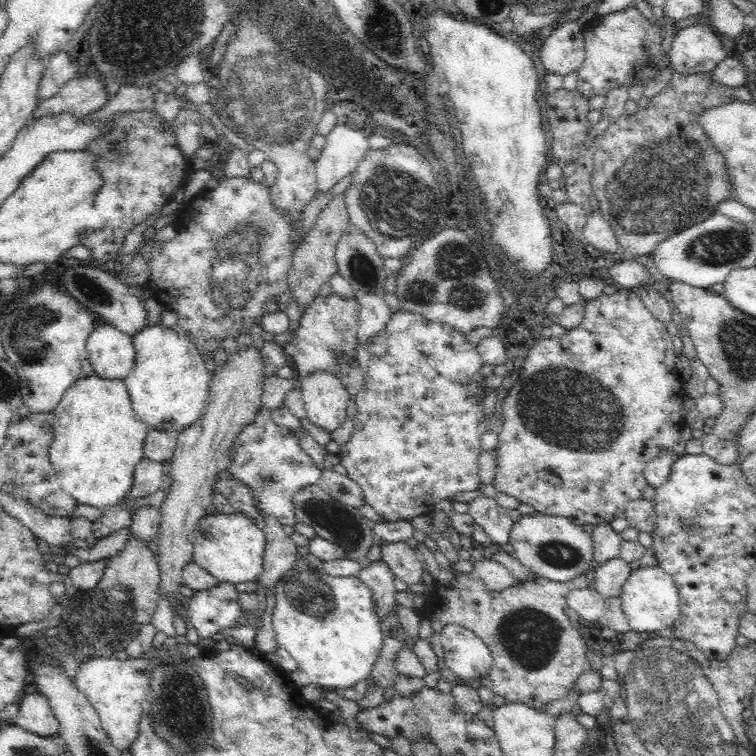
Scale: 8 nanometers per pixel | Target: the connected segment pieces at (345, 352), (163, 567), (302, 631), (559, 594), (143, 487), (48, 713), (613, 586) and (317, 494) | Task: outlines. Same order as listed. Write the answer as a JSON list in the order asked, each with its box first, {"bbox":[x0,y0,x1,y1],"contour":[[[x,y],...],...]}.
[{"bbox":[280,293,359,379],"contour":[[[316,293],[311,303],[302,307],[298,326],[291,334],[291,340],[283,344],[280,351],[293,362],[295,374],[302,379],[314,372],[331,372],[340,376],[340,360],[352,362],[359,347],[356,323],[359,303],[357,299],[344,299],[332,293],[322,295]]]},{"bbox":[155,350,265,598],"contour":[[[242,350],[238,356],[230,355],[230,364],[210,378],[210,398],[206,400],[200,416],[178,433],[173,456],[167,461],[170,463],[172,485],[158,508],[160,522],[155,544],[157,563],[160,564],[160,592],[167,598],[180,596],[184,565],[193,557],[194,530],[213,506],[216,492],[212,486],[228,468],[228,446],[234,444],[236,436],[252,422],[258,408],[263,406],[260,396],[265,377],[261,373],[256,350]]]},{"bbox":[271,560,383,691],"contour":[[[300,560],[294,564],[292,569],[282,574],[280,583],[276,586],[276,591],[276,605],[271,619],[275,632],[275,640],[284,651],[287,651],[292,660],[296,662],[297,668],[306,672],[311,684],[318,684],[325,691],[328,691],[336,688],[352,688],[354,684],[358,684],[362,680],[368,680],[374,665],[378,662],[383,641],[381,626],[379,625],[380,617],[378,617],[378,611],[376,611],[376,599],[374,599],[374,592],[369,586],[362,582],[362,580],[359,580],[357,576],[328,576],[328,574],[324,573],[324,570],[314,569],[312,566],[305,565],[304,561]]]},{"bbox":[416,543,590,712],"contour":[[[424,543],[418,547],[416,557],[425,570],[434,572],[435,586],[438,582],[438,588],[434,592],[440,602],[440,608],[444,610],[444,614],[448,614],[442,618],[440,612],[436,612],[429,620],[434,629],[429,642],[438,658],[441,677],[447,678],[452,686],[466,684],[466,679],[454,674],[445,663],[443,644],[440,641],[443,627],[457,624],[478,636],[486,648],[489,648],[492,657],[489,671],[479,676],[476,682],[488,686],[494,694],[504,696],[508,703],[522,703],[528,705],[528,708],[545,712],[545,706],[550,702],[566,698],[568,693],[575,689],[576,680],[588,666],[587,650],[584,638],[570,623],[564,608],[567,606],[566,598],[573,589],[590,589],[586,571],[562,583],[535,576],[534,580],[523,581],[522,585],[517,582],[502,592],[492,593],[474,573],[458,574],[457,580],[448,580],[444,574],[438,572],[438,563]]]},{"bbox":[124,456,164,502],"contour":[[[143,456],[139,464],[136,464],[133,488],[124,502],[129,502],[133,497],[148,497],[160,491],[164,476],[160,462],[153,462]]]},{"bbox":[16,687,59,736],"contour":[[[27,687],[18,699],[19,716],[16,724],[38,736],[54,736],[59,732],[58,720],[52,713],[49,700],[40,692]]]},{"bbox":[594,555,630,598],"contour":[[[620,555],[594,568],[594,590],[606,598],[618,597],[630,574],[630,566]]]},{"bbox":[293,485,376,565],"contour":[[[318,485],[296,493],[293,502],[298,523],[309,526],[316,532],[316,537],[331,541],[332,544],[338,544],[340,550],[343,550],[344,558],[362,565],[369,562],[368,554],[370,554],[370,548],[375,544],[376,537],[373,520],[366,519],[362,510],[356,509],[354,506],[340,504],[322,491]]]}]

